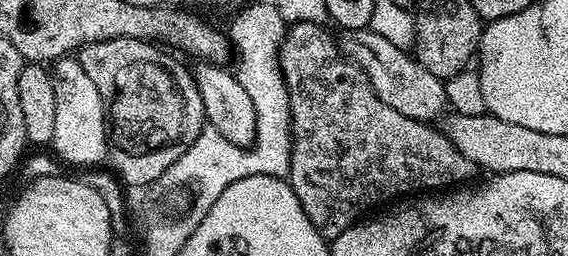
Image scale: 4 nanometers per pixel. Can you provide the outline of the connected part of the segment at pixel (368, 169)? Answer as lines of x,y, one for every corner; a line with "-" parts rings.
319,21
291,23
280,45
279,55
280,70
284,74
292,108
292,155
286,178
317,232
325,240
331,240
369,212
401,196
413,192
440,192
471,183
475,179
472,177
478,174
474,160
462,156
462,152
458,152
458,148
454,148
435,125
402,116
402,112
394,112
390,104
382,104
366,72
341,52
334,34
321,26

